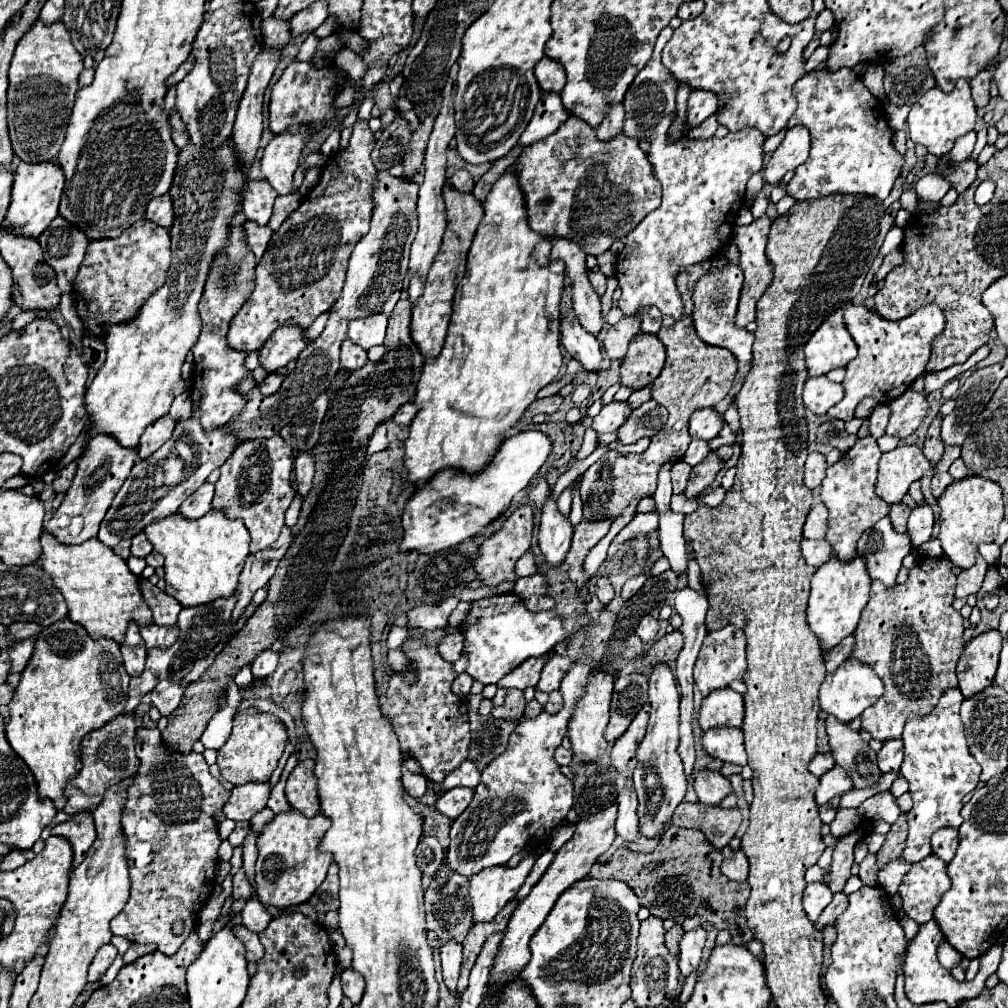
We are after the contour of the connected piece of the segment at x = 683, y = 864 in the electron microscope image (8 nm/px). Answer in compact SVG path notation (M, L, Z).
M671 827L661 837L655 853L645 855L617 849L605 863L595 863L589 875L593 879L617 879L627 883L639 897L641 905L645 905L655 917L671 917L675 923L683 923L687 917L699 915L717 929L727 929L733 935L735 945L749 945L753 939L753 933L745 921L749 889L743 883L727 879L721 873L721 861L721 851L711 847L701 831Z

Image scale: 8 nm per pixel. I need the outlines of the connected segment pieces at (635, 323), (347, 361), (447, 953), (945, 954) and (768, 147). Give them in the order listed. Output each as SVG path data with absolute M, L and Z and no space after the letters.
M623 317L617 325L613 325L603 341L603 351L609 359L623 359L627 353L629 341L641 333L639 317Z
M345 339L341 345L341 367L355 371L355 369L361 369L365 363L367 363L367 351L351 343L349 339Z
M455 941L445 943L441 947L441 965L443 965L443 979L445 985L453 995L457 995L457 979L459 979L459 969L461 969L461 945Z
M941 941L941 943L939 943L937 957L939 957L939 963L941 963L945 969L953 969L955 963L961 959L961 955L959 955L947 941Z
M788 128L782 129L779 133L777 133L777 135L768 137L763 145L763 152L764 153L774 152L783 141L787 130Z

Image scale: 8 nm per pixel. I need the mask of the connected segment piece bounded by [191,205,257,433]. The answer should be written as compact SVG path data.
M239 205L239 211L235 211L231 219L231 239L227 241L227 247L223 247L223 251L215 255L215 263L211 263L205 291L199 301L199 315L201 315L203 327L201 327L199 341L193 345L195 363L193 363L193 377L191 377L193 379L191 395L193 395L193 417L201 421L207 433L225 425L233 415L241 413L245 407L243 395L237 393L233 385L241 377L249 375L249 371L243 367L243 361L247 355L243 351L231 349L225 341L231 319L237 315L237 311L243 307L243 303L249 299L255 287L257 261L245 239L245 231L243 231L245 221L247 217L243 215L243 209Z

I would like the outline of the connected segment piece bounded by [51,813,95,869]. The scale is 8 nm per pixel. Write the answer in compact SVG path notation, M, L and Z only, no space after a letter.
M89 813L73 815L73 819L57 825L51 829L51 835L65 837L71 843L73 849L73 869L85 859L91 843L95 841L95 825L93 817Z

